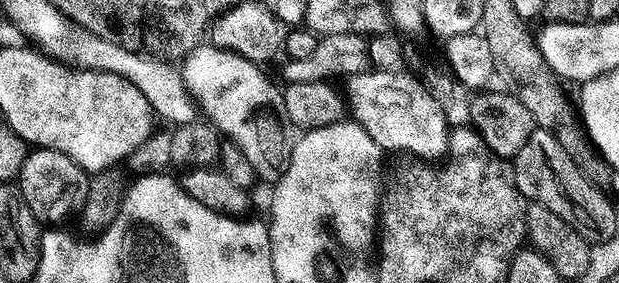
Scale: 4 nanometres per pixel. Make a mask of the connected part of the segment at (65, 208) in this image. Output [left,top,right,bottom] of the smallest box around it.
[17,147,89,225]

